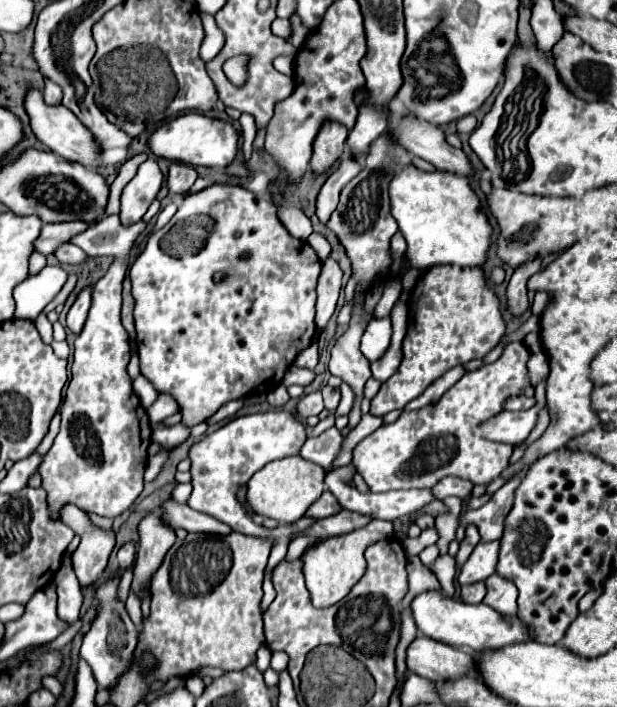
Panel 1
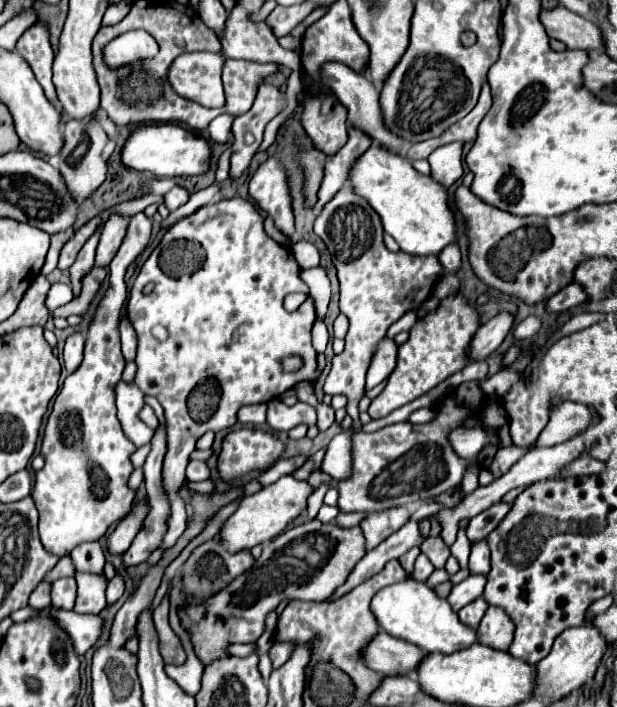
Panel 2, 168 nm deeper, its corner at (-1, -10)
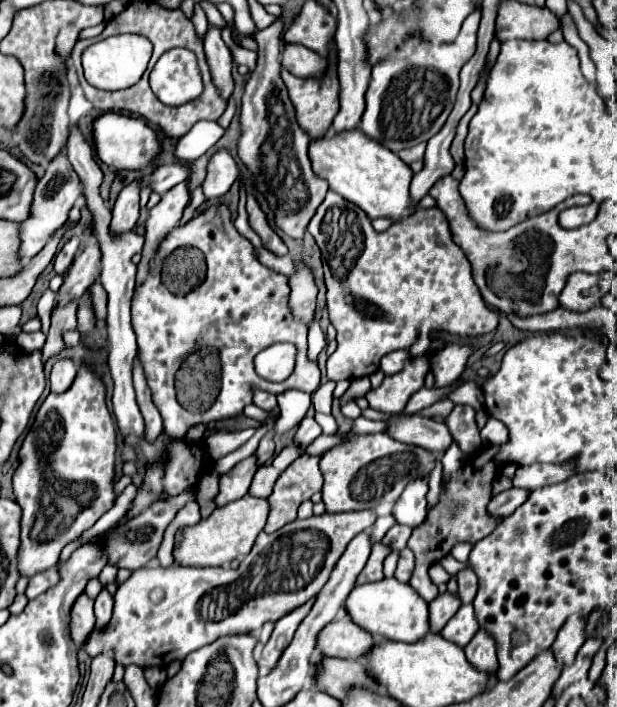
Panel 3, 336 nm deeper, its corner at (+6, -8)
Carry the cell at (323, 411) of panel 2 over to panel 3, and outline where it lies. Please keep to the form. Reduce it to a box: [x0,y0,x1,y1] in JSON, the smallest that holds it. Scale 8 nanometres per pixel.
[294,417,322,449]

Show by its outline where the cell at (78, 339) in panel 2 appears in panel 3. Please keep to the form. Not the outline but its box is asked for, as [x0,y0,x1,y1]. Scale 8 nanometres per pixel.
[50,359,78,393]

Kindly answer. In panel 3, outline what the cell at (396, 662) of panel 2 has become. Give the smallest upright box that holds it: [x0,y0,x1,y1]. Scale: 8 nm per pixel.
[314,617,374,659]

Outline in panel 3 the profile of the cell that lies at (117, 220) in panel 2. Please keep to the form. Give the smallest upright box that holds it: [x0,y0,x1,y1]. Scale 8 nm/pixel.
[54,245,100,305]

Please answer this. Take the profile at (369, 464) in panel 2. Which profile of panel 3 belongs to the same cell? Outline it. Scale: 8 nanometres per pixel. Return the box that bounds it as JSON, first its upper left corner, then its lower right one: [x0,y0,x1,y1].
[320,433,434,513]

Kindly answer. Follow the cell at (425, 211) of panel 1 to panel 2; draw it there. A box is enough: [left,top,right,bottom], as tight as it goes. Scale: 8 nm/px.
[351,145,457,257]

